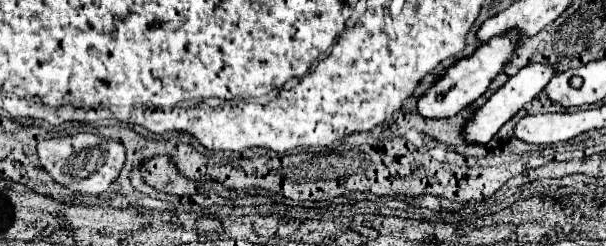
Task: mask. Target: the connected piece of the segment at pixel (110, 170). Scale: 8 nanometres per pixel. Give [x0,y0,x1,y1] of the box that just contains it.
[36,133,126,195]

